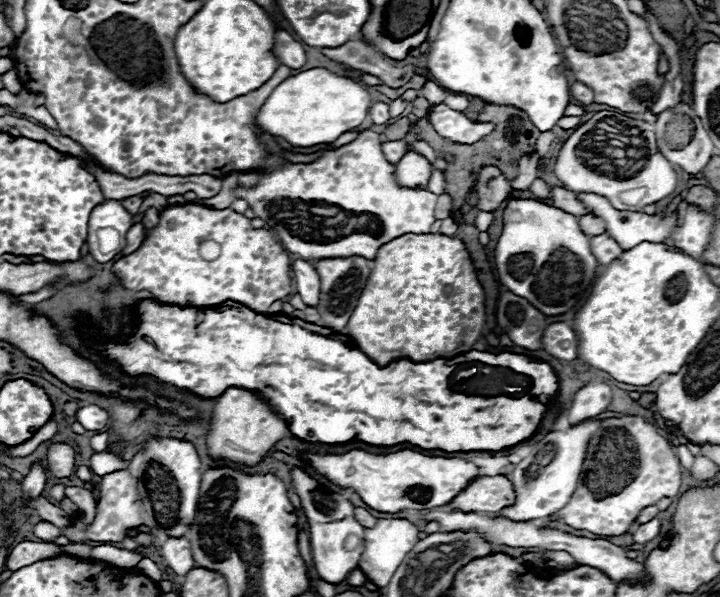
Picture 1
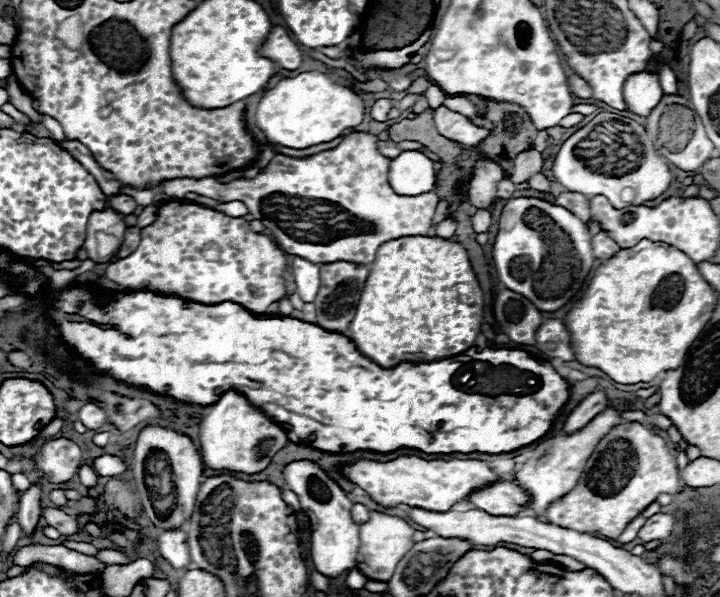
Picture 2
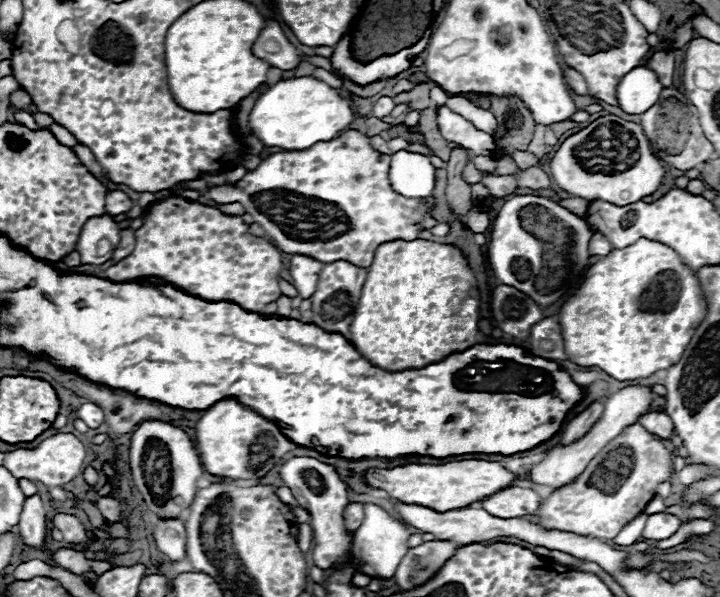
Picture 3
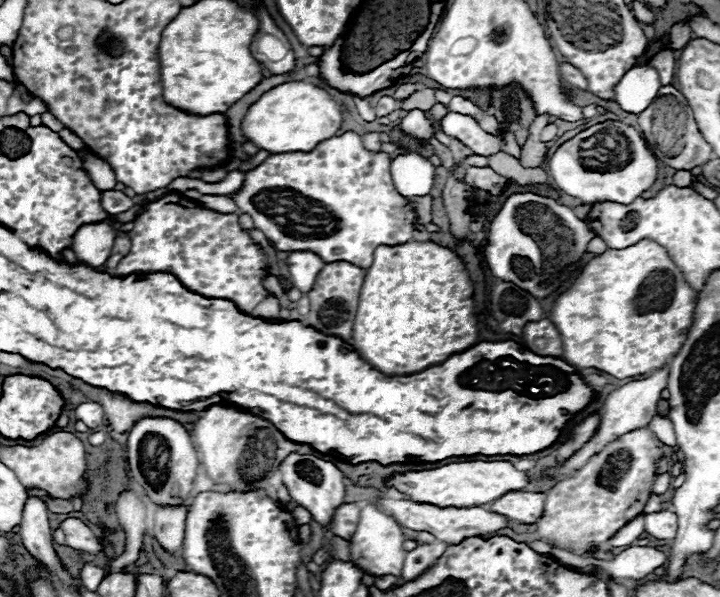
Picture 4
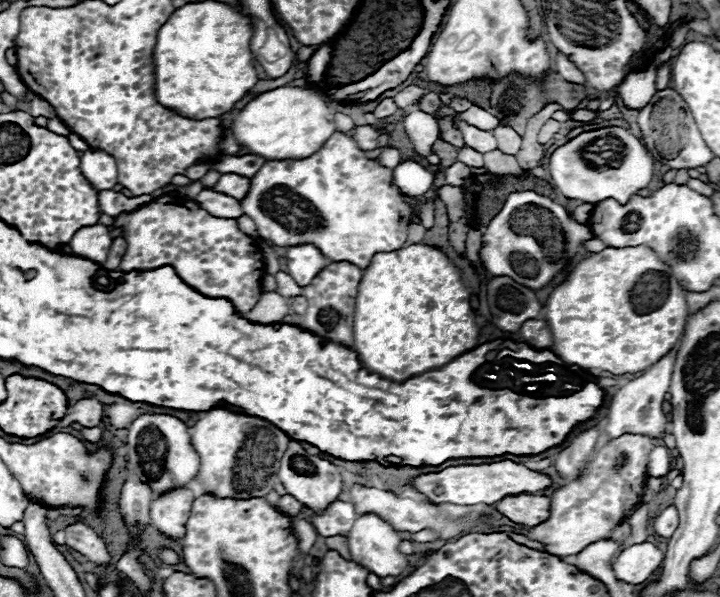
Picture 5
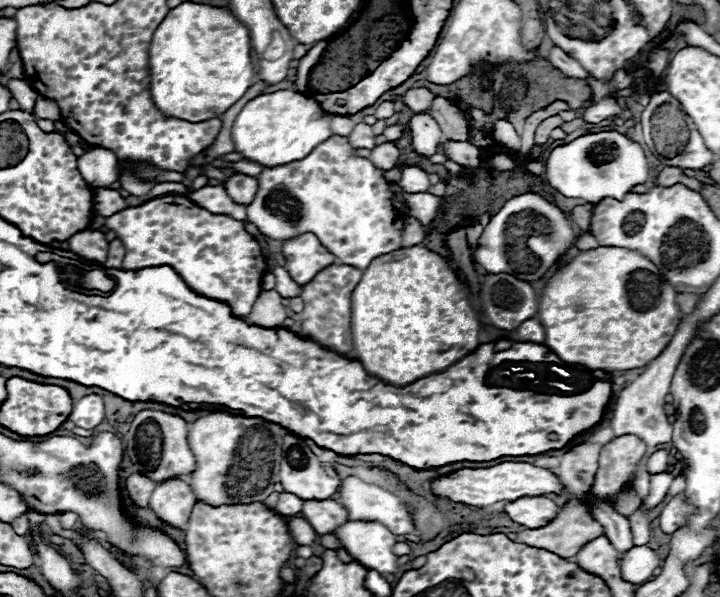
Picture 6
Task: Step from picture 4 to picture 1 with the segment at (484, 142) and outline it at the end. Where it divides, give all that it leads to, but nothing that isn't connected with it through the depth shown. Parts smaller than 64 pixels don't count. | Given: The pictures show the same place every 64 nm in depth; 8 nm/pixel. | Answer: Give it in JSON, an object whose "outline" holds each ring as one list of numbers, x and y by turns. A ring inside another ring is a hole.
{"outline":[[446,104,432,106,428,112,428,120,442,138,458,144,474,144,496,128,492,122,472,122,466,118,466,114,456,112]]}

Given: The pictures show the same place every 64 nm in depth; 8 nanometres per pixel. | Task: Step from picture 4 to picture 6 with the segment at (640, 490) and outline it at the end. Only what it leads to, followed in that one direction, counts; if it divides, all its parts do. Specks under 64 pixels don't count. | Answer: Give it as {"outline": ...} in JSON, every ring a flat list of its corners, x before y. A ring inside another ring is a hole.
{"outline":[[634,434,618,436,602,446,592,492,606,500,612,500,624,484,632,482,636,464,644,452,646,444],[572,500,566,508,560,508,558,516,546,526,532,530,526,528,518,532,518,542,532,548,548,550,560,558,570,558,598,534,604,534,602,524,594,520,582,504]]}

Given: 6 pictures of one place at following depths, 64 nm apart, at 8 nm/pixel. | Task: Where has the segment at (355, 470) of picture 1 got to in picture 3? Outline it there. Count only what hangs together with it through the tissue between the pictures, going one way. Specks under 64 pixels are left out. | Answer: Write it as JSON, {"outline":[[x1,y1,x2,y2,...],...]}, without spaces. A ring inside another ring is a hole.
{"outline":[[460,460,460,462,448,462,440,466,428,466,428,464,406,464,392,470,368,470,366,480,370,486,386,490,392,498,406,502,406,504,420,504,434,510,452,510,462,508,472,502,480,502,494,492,514,486,516,474,506,470,498,462,486,462,486,460]]}

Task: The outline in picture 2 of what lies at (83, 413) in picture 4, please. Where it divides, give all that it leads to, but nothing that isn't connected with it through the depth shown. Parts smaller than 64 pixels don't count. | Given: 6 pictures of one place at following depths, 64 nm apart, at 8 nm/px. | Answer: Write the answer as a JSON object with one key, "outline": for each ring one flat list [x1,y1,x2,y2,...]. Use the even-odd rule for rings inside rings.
{"outline":[[84,404,78,410,78,420,88,428,88,430,96,430,106,422,106,412,102,408,98,408,96,404]]}

